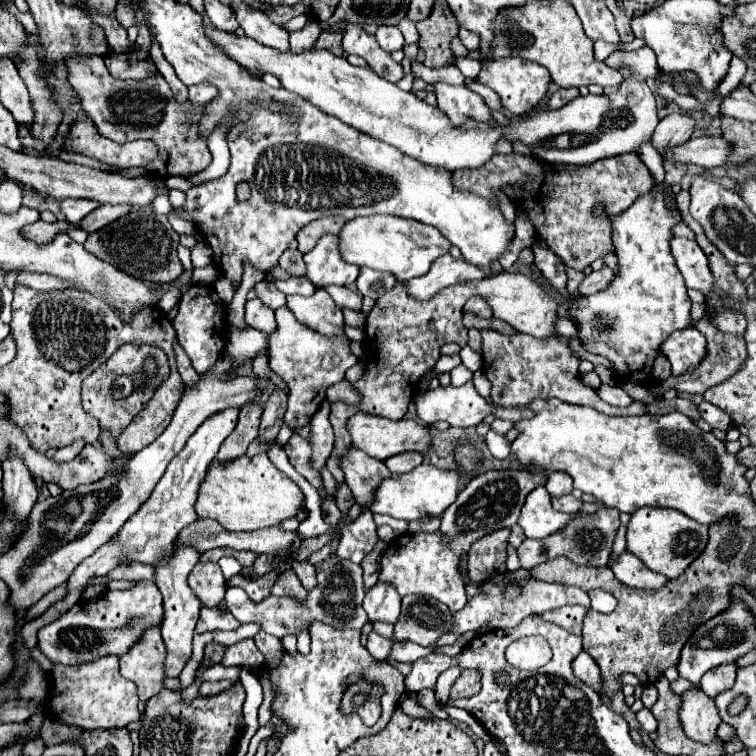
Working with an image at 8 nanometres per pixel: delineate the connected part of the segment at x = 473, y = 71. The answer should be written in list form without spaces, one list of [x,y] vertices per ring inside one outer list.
[[[458,58],[458,60],[456,60],[456,66],[460,68],[460,72],[462,72],[466,78],[474,80],[474,78],[478,76],[480,68],[482,68],[482,62],[480,62],[480,60],[472,60],[472,58]]]

